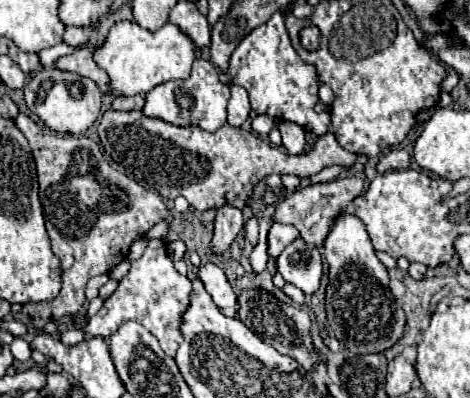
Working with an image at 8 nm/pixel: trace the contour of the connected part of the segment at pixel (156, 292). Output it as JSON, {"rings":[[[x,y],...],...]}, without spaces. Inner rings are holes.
{"rings":[[[150,240],[142,258],[132,262],[128,274],[120,280],[114,294],[104,302],[100,312],[90,318],[84,330],[90,332],[92,336],[110,338],[122,322],[136,320],[158,338],[160,348],[168,356],[176,356],[178,346],[184,342],[180,326],[190,306],[190,294],[192,294],[192,282],[174,268],[172,260],[168,258],[166,244],[162,240]]]}

